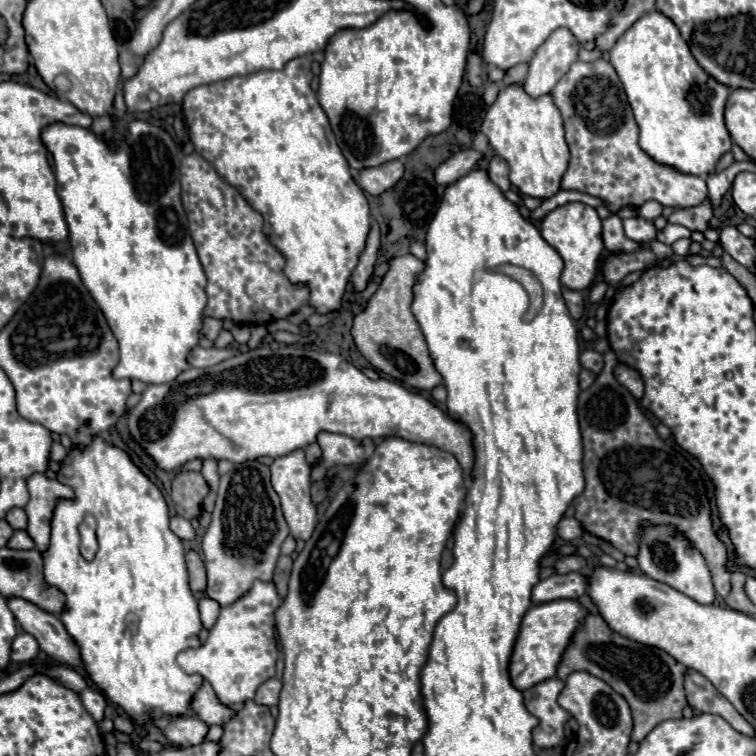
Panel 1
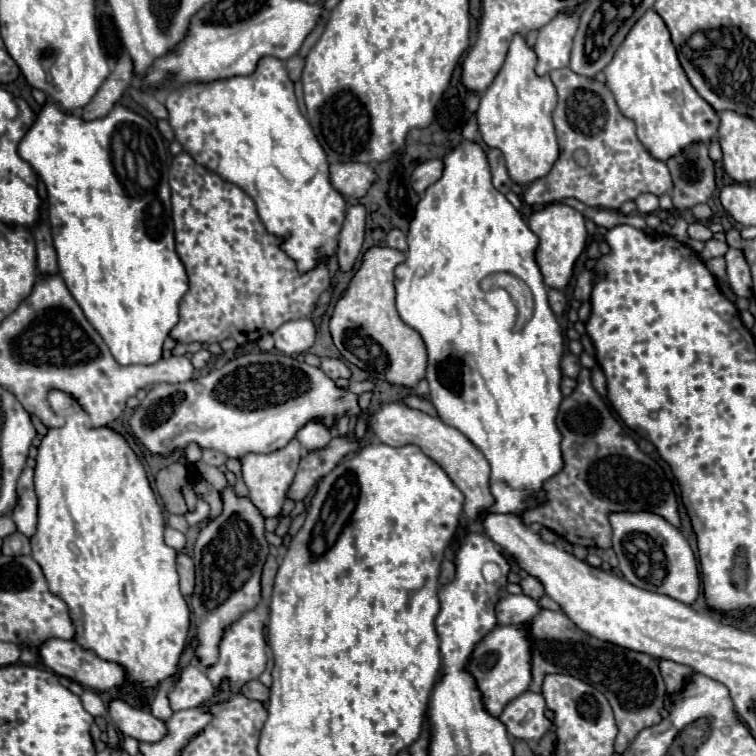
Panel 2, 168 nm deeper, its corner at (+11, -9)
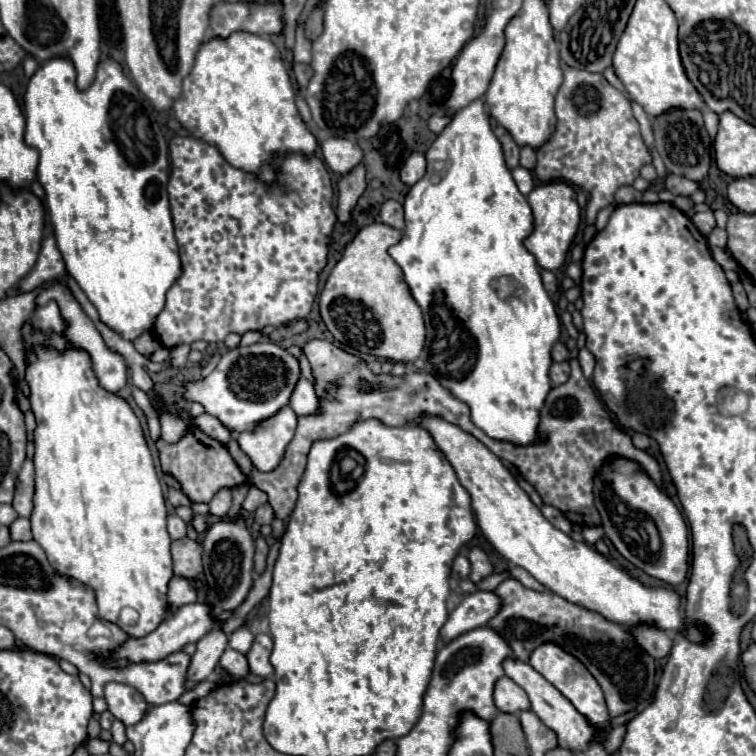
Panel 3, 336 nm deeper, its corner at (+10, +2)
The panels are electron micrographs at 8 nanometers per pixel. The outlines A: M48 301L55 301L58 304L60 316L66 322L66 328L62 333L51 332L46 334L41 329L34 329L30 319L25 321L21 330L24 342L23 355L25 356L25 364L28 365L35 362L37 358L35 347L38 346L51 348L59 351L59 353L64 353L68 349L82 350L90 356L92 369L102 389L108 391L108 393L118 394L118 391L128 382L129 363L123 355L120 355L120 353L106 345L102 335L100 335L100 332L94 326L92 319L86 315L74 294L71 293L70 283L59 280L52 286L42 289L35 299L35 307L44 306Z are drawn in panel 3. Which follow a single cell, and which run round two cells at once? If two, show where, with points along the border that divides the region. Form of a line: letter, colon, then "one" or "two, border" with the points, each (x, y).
A: one

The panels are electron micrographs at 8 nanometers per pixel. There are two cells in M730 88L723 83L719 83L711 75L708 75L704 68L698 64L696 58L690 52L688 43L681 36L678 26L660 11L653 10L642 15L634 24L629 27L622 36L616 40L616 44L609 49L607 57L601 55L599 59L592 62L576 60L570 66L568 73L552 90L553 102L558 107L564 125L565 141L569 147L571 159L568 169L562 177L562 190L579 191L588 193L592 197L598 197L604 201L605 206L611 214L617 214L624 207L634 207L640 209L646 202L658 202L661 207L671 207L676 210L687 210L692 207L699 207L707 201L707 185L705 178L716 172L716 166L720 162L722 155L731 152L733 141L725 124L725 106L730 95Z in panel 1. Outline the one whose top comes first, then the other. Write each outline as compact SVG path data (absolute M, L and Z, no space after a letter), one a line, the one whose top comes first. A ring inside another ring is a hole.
M660 11L642 15L629 27L607 53L616 70L639 128L638 146L660 166L668 166L684 175L707 178L716 172L722 155L731 152L733 141L725 124L725 106L730 88L719 83L698 64L678 26Z
M608 57L592 62L576 60L552 90L564 125L571 159L562 177L562 190L579 191L604 201L611 214L624 207L640 209L646 202L687 210L707 201L705 178L680 174L653 162L638 146L639 128L618 74Z

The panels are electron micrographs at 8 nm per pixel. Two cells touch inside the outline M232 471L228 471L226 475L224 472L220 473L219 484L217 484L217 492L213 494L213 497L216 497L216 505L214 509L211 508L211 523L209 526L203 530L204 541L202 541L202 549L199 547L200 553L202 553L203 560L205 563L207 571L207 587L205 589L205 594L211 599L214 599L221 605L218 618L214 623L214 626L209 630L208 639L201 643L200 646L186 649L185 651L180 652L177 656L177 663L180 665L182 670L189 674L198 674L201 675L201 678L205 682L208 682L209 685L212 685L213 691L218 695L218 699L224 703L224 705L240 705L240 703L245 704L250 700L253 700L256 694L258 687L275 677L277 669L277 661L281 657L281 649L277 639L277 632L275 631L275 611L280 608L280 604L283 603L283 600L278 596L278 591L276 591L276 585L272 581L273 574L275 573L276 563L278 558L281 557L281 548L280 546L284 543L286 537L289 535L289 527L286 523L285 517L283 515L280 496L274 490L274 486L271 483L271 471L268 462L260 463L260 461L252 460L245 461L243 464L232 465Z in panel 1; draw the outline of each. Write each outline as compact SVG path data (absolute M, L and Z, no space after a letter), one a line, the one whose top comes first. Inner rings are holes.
M245 461L243 464L232 465L232 471L220 473L216 497L216 505L211 508L211 523L203 530L204 541L202 541L203 560L207 571L207 587L205 594L214 599L224 607L234 603L241 595L252 587L254 581L270 581L275 573L276 563L281 557L280 546L289 535L289 527L283 515L280 496L274 490L271 483L271 471L268 462Z
M254 581L245 595L241 595L234 603L221 607L214 626L209 630L208 639L200 646L186 649L177 656L177 663L182 670L189 674L201 675L201 678L218 695L224 705L240 705L253 700L258 687L275 677L277 661L281 657L281 649L275 631L275 611L280 608L283 600L278 596L276 585L273 581Z

